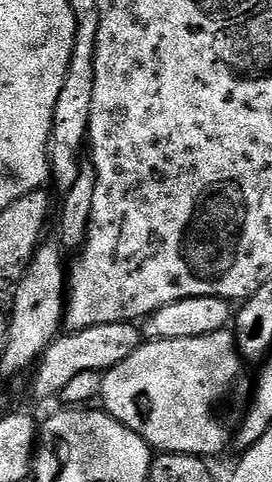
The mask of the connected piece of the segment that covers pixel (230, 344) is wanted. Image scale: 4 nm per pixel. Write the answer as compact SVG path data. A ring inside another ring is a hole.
M228 328L211 335L199 335L199 339L149 339L102 376L99 401L104 412L139 434L150 450L210 459L219 456L228 445L232 446L237 436L243 406L251 393L251 377L245 374L244 367L236 336Z

